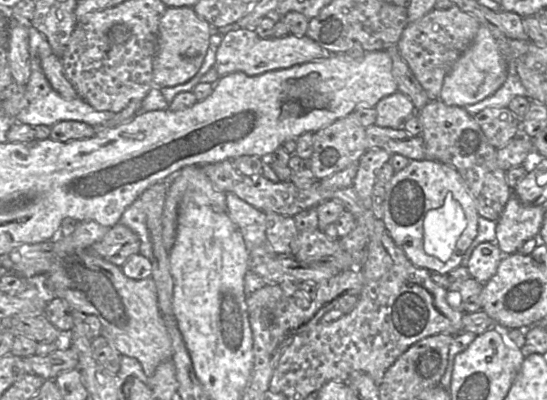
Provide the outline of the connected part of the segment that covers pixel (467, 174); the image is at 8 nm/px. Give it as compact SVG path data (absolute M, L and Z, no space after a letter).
M439 99L430 100L417 114L426 148L424 159L437 160L456 169L475 201L479 216L497 221L513 190L507 184L506 171L498 165L497 149L489 144L473 116L465 108L446 105Z

